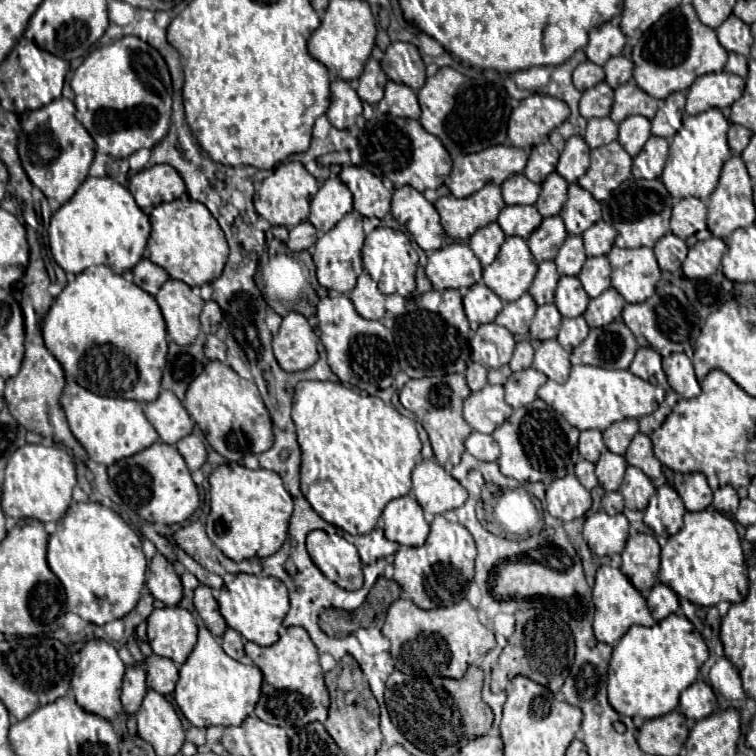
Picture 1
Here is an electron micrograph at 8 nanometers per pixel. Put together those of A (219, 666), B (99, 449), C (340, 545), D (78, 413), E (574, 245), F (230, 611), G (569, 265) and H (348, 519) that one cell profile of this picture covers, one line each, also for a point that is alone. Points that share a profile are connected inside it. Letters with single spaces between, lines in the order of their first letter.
A
B D
C
E G
F
H

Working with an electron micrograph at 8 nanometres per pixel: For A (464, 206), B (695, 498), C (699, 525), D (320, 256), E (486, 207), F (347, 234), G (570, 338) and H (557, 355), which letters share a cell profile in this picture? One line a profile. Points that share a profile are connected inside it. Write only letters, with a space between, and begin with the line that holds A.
A E
B
C
D F
G
H

